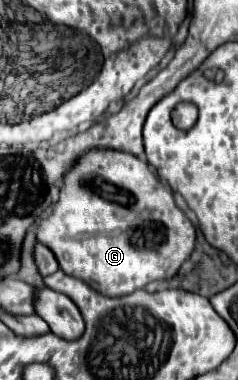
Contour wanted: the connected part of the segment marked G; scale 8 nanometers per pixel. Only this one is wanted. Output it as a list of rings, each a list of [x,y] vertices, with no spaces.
[[[92,148],[82,154],[66,172],[60,184],[60,198],[54,210],[40,220],[36,240],[48,246],[60,268],[104,296],[126,296],[152,280],[176,276],[182,262],[192,254],[196,232],[186,214],[176,206],[174,196],[148,170],[148,162],[118,150]]]

